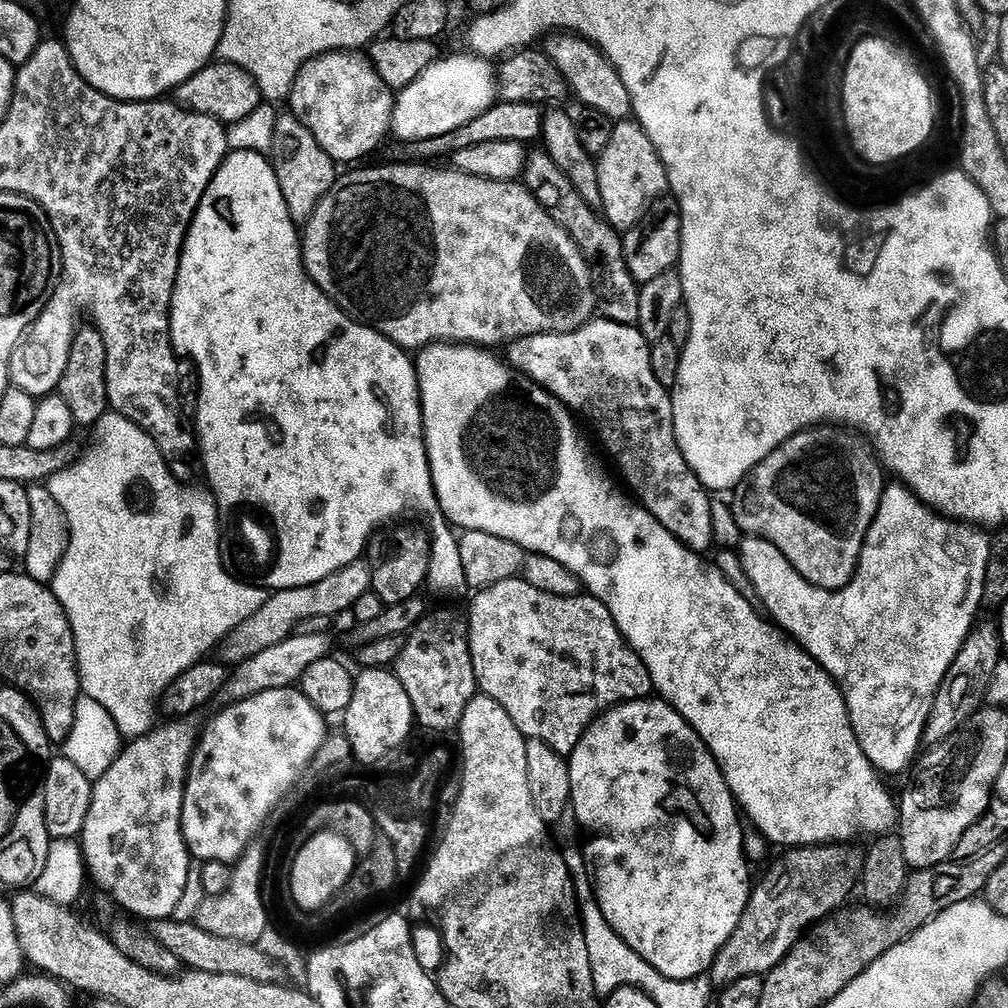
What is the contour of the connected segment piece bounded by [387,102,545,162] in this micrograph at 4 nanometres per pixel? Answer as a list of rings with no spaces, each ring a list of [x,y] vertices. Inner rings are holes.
[[[526,102],[503,103],[492,105],[486,114],[478,114],[474,122],[466,122],[466,126],[458,126],[458,130],[450,130],[450,134],[438,134],[438,138],[422,138],[407,142],[392,142],[387,145],[393,161],[400,162],[436,162],[439,156],[451,158],[458,150],[467,150],[469,146],[482,146],[482,142],[518,142],[525,146],[531,140],[539,141],[544,131],[545,113],[535,104]]]

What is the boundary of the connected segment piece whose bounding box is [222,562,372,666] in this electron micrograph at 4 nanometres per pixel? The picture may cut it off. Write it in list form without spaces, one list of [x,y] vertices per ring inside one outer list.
[[[357,562],[322,578],[322,582],[314,582],[305,588],[281,588],[269,595],[268,601],[246,622],[242,622],[223,641],[223,659],[229,665],[239,666],[251,656],[262,654],[262,650],[270,650],[270,646],[278,646],[288,636],[299,629],[302,622],[310,618],[339,618],[348,612],[364,595],[372,592],[372,569],[367,563]]]

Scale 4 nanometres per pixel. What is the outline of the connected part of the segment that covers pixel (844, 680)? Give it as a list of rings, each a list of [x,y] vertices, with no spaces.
[[[869,530],[869,534],[874,536],[874,540],[866,540],[864,549],[860,555],[860,561],[856,567],[856,576],[850,584],[845,588],[839,588],[836,592],[831,592],[825,588],[815,588],[810,581],[802,578],[802,574],[798,574],[798,570],[794,570],[794,566],[784,557],[778,550],[778,546],[774,546],[768,540],[759,538],[748,538],[743,541],[742,552],[744,556],[744,572],[748,575],[748,580],[752,583],[752,588],[756,591],[755,599],[762,605],[763,611],[791,639],[795,640],[805,652],[820,663],[820,667],[828,671],[828,675],[835,680],[840,693],[844,696],[844,701],[848,707],[850,714],[850,722],[854,734],[858,738],[858,742],[862,746],[862,750],[866,754],[866,758],[870,758],[875,762],[876,771],[881,774],[887,772],[904,772],[908,768],[908,764],[904,760],[900,760],[903,756],[908,756],[911,752],[919,753],[922,748],[924,739],[924,728],[928,725],[930,718],[930,710],[934,706],[934,698],[938,694],[938,690],[942,686],[942,682],[946,678],[946,674],[950,670],[950,666],[954,662],[954,658],[958,654],[958,650],[964,644],[964,640],[971,634],[974,625],[977,623],[976,611],[982,608],[984,604],[984,590],[932,590],[932,574],[930,570],[926,570],[926,566],[880,566],[880,546],[882,546],[882,532],[874,532]]]

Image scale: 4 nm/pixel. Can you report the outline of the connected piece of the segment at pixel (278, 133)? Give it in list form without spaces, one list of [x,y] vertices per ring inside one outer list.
[[[291,114],[277,115],[270,159],[278,178],[278,186],[282,186],[282,198],[286,198],[286,206],[292,219],[297,225],[304,226],[336,184],[336,161],[330,158],[330,154],[322,146],[318,146],[318,138],[310,134],[308,127]]]

